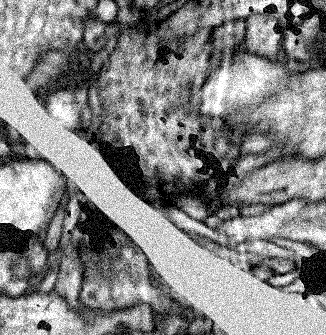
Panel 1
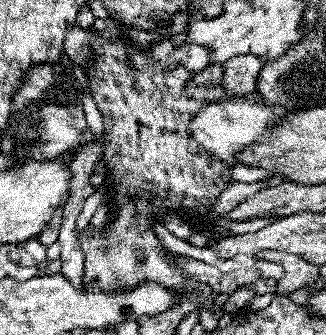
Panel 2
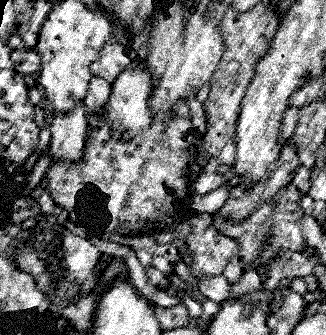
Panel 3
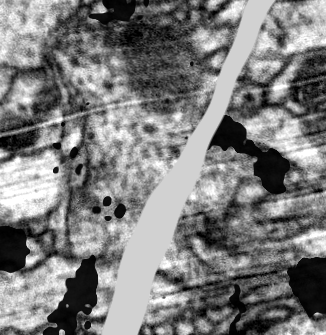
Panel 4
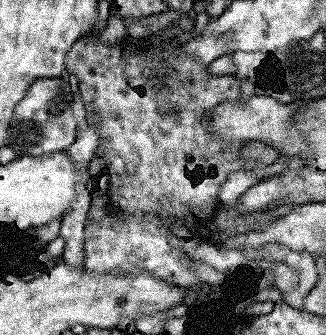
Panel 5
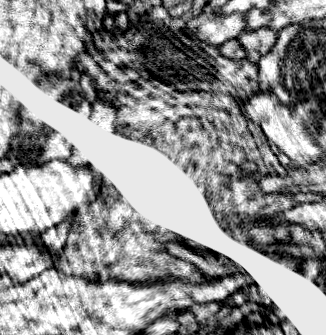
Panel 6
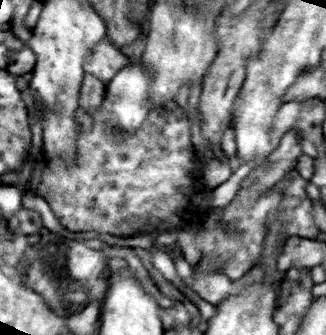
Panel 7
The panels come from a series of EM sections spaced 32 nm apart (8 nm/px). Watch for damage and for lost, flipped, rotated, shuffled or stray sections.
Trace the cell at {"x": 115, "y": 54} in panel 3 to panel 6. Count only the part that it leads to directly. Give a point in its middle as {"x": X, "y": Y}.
{"x": 255, "y": 45}

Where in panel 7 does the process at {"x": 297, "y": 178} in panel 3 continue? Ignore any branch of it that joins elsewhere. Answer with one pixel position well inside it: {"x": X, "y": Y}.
{"x": 305, "y": 165}

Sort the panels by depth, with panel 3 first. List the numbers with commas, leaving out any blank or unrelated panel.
3, 7, 1, 2, 5, 4, 6

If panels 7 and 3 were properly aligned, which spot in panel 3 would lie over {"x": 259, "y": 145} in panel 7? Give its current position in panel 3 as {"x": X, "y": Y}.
{"x": 259, "y": 152}

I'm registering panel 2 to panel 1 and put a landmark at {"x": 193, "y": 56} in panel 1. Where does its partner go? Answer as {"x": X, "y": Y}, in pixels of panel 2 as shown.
{"x": 177, "y": 94}

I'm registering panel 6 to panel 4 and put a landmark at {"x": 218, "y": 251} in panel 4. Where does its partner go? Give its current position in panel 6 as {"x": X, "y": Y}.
{"x": 196, "y": 250}

